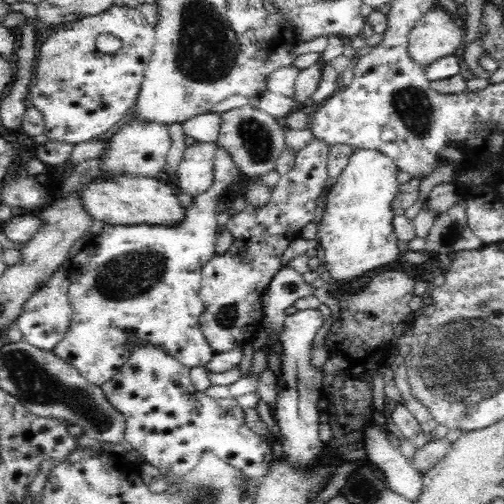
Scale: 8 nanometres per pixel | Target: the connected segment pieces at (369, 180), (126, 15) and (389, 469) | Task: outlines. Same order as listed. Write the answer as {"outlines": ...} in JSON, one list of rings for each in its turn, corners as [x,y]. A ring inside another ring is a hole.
{"outlines":[[[[354,149],[336,184],[327,194],[326,209],[316,240],[324,249],[328,272],[336,287],[350,290],[353,282],[396,262],[401,255],[392,210],[392,203],[398,194],[397,171],[394,160],[382,152]]],[[[119,2],[102,14],[58,25],[56,32],[50,34],[38,49],[34,72],[36,82],[29,87],[27,94],[27,98],[32,100],[32,106],[42,113],[45,122],[43,134],[48,140],[77,145],[107,136],[114,130],[127,118],[126,112],[139,94],[144,70],[150,62],[155,44],[155,27],[148,24],[137,9],[128,8]],[[100,34],[112,34],[120,38],[121,48],[114,54],[101,52],[96,47],[96,38]]],[[[370,422],[363,428],[367,462],[382,470],[388,489],[415,502],[422,495],[423,474],[418,473],[410,461],[394,448],[388,439],[387,429]]]]}

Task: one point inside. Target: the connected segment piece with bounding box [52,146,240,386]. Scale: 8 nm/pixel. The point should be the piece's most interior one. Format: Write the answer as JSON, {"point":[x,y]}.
{"point":[141,283]}

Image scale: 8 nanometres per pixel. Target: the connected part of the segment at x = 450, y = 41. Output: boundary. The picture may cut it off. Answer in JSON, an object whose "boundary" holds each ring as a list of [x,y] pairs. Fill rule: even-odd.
{"boundary":[[[431,8],[409,32],[408,55],[425,72],[435,60],[454,55],[462,38],[462,29],[446,8]]]}

